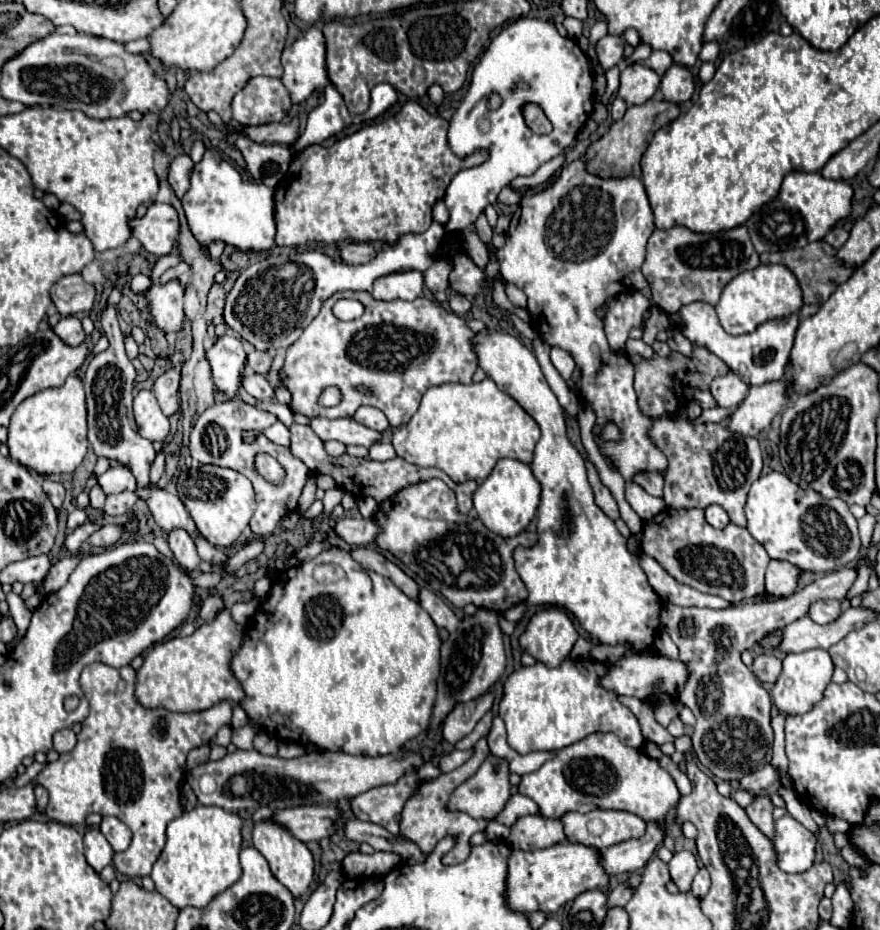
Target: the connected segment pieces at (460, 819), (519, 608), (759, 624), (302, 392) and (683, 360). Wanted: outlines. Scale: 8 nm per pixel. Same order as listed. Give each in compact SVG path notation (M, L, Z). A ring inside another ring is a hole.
M481 737L473 747L473 755L461 767L457 767L451 773L439 775L435 781L421 781L417 791L407 799L403 813L401 813L401 833L409 841L417 843L421 847L421 851L425 851L425 855L429 855L435 849L439 839L443 839L445 835L455 835L457 837L457 855L445 855L443 863L449 863L449 865L463 863L469 857L473 833L483 831L489 825L489 819L473 819L471 815L465 815L461 811L449 811L449 795L477 771L477 767L483 763L487 753L489 753L487 737Z
M527 603L513 605L509 611L505 611L505 613L503 613L503 617L505 617L507 621L511 621L511 623L517 623L517 621L521 621L521 619L523 619L523 615L525 615L525 609L527 609Z
M843 567L813 583L803 591L777 601L745 599L727 609L679 607L667 603L661 611L661 629L679 647L679 659L691 667L689 681L679 699L693 711L697 723L693 727L693 751L697 759L719 779L739 781L743 775L769 765L773 749L771 729L771 697L741 661L741 651L751 649L765 635L783 629L807 615L813 601L845 599L845 593L857 579L857 567Z
M339 291L331 299L327 299L319 311L319 315L311 321L311 325L303 331L303 335L285 351L285 365L283 365L283 383L289 387L293 395L293 409L307 417L351 417L361 405L377 407L385 413L391 427L401 427L409 423L409 419L419 409L421 397L429 387L443 385L443 383L473 383L473 373L479 367L477 351L473 343L475 331L467 325L467 321L455 313L449 313L429 297L417 297L415 301L375 301L371 293L357 293L357 291ZM351 297L363 303L365 313L355 321L341 321L333 315L335 299ZM335 385L343 393L343 401L337 407L325 409L319 407L317 397L323 387ZM359 385L367 385L373 395L365 397L357 391Z
M693 345L691 357L673 351L667 357L653 355L653 359L641 359L639 363L635 363L635 391L637 391L641 413L649 415L651 419L673 417L687 403L683 393L677 389L691 387L691 389L707 391L709 389L707 385L715 377L727 375L727 373L729 373L729 367L725 367L725 363L721 359L717 359L717 355L713 355L709 349L697 347L697 345Z

